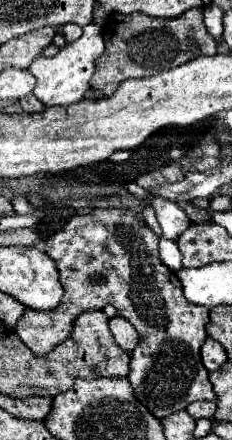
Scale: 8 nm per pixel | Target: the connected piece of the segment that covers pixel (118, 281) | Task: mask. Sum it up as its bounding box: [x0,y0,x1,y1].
[16,208,216,418]

